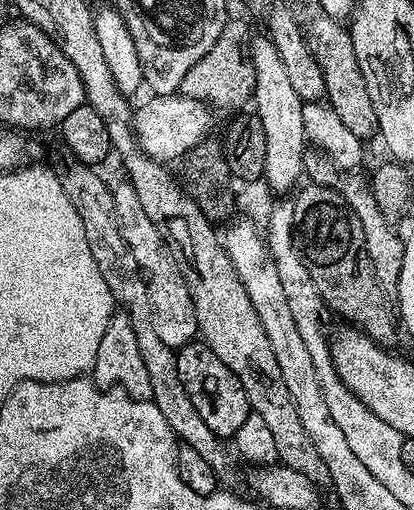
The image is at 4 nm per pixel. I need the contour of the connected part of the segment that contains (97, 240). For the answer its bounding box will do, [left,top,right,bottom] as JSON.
[60,163,238,490]

